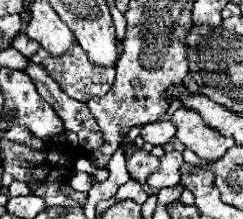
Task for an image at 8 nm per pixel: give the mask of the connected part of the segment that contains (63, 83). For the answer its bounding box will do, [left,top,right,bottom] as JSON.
[31,45,115,103]

